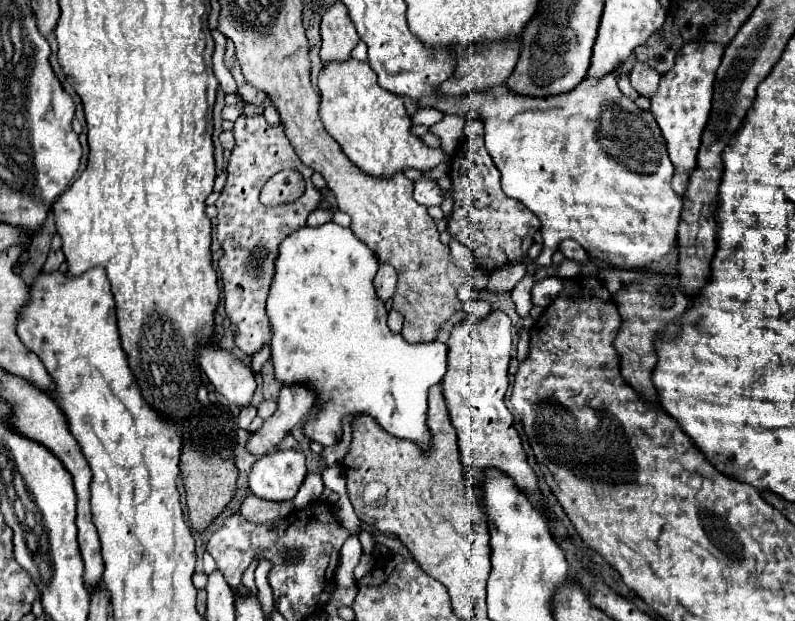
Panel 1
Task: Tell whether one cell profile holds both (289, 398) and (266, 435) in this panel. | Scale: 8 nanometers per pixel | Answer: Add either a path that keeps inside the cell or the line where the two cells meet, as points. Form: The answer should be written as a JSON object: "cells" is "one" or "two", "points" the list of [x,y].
{"cells":"one","points":[[283,420]]}

